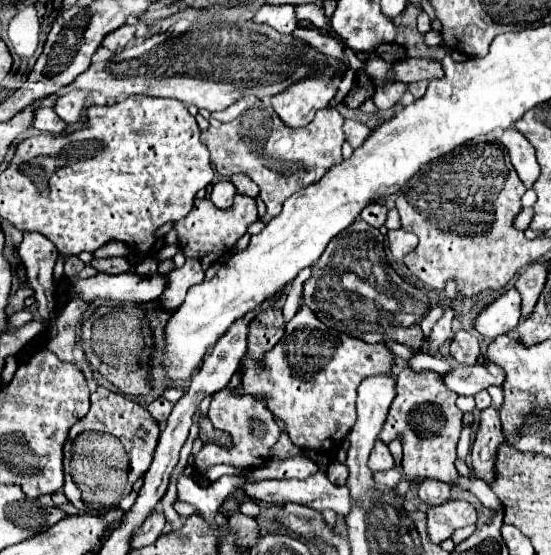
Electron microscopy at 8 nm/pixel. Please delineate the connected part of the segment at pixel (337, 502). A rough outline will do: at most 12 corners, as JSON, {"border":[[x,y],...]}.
{"border":[[318,471],[298,481],[244,483],[256,501],[348,515],[352,497]]}

